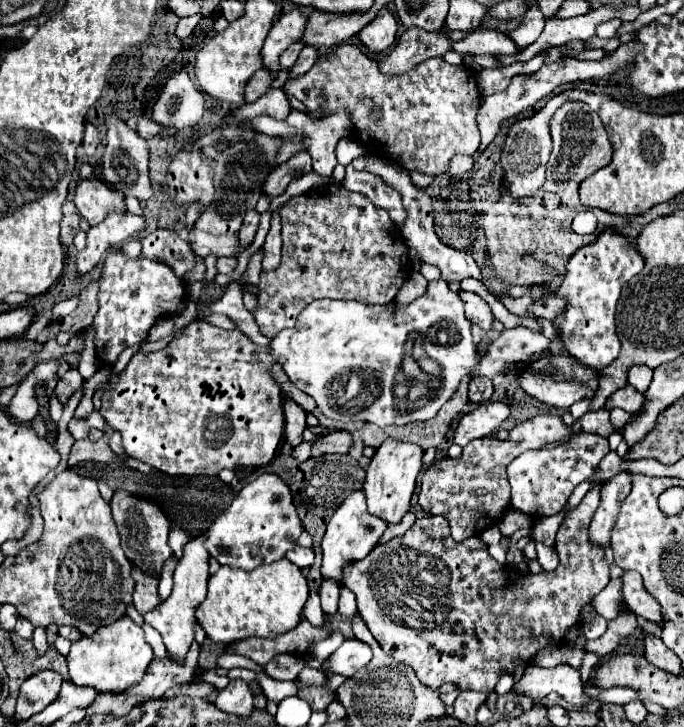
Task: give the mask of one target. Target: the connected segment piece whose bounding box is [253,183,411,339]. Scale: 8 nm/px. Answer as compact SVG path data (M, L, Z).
M329 183L325 187L291 197L279 207L279 215L283 225L281 265L271 271L271 295L267 295L267 271L261 273L257 285L257 309L253 311L253 319L259 325L261 335L269 339L281 329L291 327L297 321L297 315L315 299L359 299L361 303L391 303L399 291L399 277L403 285L403 281L411 273L407 245L403 243L399 227L391 223L387 211L375 207L365 195L347 191L339 183Z

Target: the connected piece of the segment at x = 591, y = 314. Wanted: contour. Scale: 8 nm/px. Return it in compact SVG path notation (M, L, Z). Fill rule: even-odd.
M607 229L593 245L581 247L567 263L559 295L565 295L569 305L563 317L555 321L559 335L565 339L571 355L583 365L601 371L613 363L621 351L619 337L615 333L615 305L621 295L621 287L643 269L643 257L621 235Z

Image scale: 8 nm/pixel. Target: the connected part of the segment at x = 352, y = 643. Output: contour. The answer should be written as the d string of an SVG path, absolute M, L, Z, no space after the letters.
M347 639L343 645L323 663L323 673L335 673L343 677L353 677L359 669L363 669L371 659L371 647L367 643L359 643L357 639Z

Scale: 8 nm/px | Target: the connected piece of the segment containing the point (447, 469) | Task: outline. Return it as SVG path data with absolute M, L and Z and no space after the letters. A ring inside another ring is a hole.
M537 415L529 421L515 425L509 431L505 441L495 435L475 439L469 443L461 457L445 457L435 461L425 473L421 481L419 505L429 515L441 515L449 521L451 537L461 543L469 537L481 535L485 529L497 525L501 517L509 511L509 481L507 481L507 465L529 449L543 449L547 443L555 443L563 437L569 437L571 427L563 425L561 417L555 415Z

